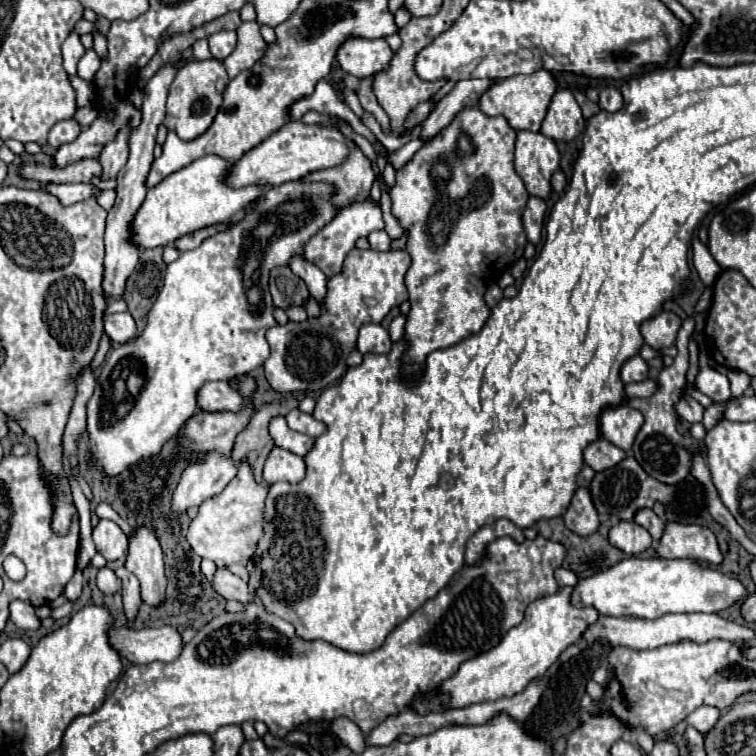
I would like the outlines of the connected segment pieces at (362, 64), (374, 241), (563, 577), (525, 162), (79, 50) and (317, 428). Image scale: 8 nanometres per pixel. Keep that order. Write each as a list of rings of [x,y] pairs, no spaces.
[[[348,38],[338,48],[336,60],[346,74],[366,78],[388,68],[392,60],[392,50],[384,38]]]
[[[384,230],[370,232],[368,242],[370,242],[370,248],[372,248],[372,250],[382,250],[382,252],[384,252],[384,250],[390,250],[390,244],[392,244],[390,236],[388,236]]]
[[[556,568],[554,576],[556,576],[556,582],[560,586],[574,586],[578,582],[578,576],[572,570],[566,570],[566,568]]]
[[[520,130],[516,138],[516,174],[524,180],[530,196],[546,200],[552,192],[550,178],[560,166],[556,142],[544,134]]]
[[[72,32],[66,42],[62,44],[62,58],[64,58],[64,70],[70,74],[70,76],[76,76],[76,64],[78,60],[84,56],[86,48],[82,46],[80,42],[80,36],[76,32]]]
[[[294,408],[294,410],[290,410],[286,414],[286,422],[288,422],[288,426],[292,430],[302,432],[302,434],[308,434],[310,438],[318,438],[320,434],[326,432],[326,424],[324,422],[318,422],[314,416],[304,414],[298,408]]]

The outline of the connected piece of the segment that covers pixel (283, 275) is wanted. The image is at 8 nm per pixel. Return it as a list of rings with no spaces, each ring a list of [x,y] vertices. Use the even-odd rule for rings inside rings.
[[[274,268],[270,276],[270,292],[276,308],[304,306],[310,298],[310,292],[300,276],[296,276],[290,268]]]

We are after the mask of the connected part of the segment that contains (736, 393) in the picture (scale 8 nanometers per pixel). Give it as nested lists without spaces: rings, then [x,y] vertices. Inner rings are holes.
[[[729,369],[727,377],[730,381],[732,397],[738,398],[750,386],[751,377],[740,370]]]

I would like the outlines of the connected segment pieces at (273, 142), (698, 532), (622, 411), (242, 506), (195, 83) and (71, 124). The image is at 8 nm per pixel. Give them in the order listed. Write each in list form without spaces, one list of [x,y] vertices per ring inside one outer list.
[[[290,120],[268,140],[264,140],[260,146],[246,152],[234,164],[234,170],[228,176],[228,184],[232,184],[234,188],[242,188],[248,184],[262,184],[266,188],[280,186],[290,180],[300,180],[310,172],[344,164],[352,148],[356,148],[356,142],[346,138],[336,126],[330,126],[330,124],[316,126],[316,124]]]
[[[668,522],[662,540],[656,544],[656,552],[660,558],[692,558],[696,562],[702,564],[710,564],[710,566],[718,566],[722,562],[722,552],[718,548],[716,536],[712,534],[712,530],[704,528],[704,526],[684,526],[678,522]]]
[[[628,404],[606,408],[600,418],[602,436],[606,440],[612,440],[612,444],[624,450],[632,448],[634,438],[642,424],[644,424],[644,416],[638,410],[630,408]]]
[[[248,460],[238,466],[236,478],[216,496],[200,504],[198,516],[190,522],[188,542],[200,558],[212,560],[218,568],[228,568],[232,564],[248,564],[256,552],[256,544],[264,534],[264,500],[268,496],[268,484],[254,480],[254,470]]]
[[[210,58],[210,60],[202,60],[202,62],[188,62],[178,72],[178,76],[174,78],[174,82],[170,86],[164,126],[168,130],[174,130],[178,134],[178,138],[184,142],[190,142],[190,140],[202,136],[210,128],[214,116],[220,110],[222,94],[224,94],[224,88],[228,86],[228,82],[230,82],[230,78],[220,60]]]
[[[68,118],[68,120],[62,120],[60,124],[56,124],[50,134],[48,134],[48,144],[52,148],[60,148],[62,144],[68,144],[72,140],[78,138],[78,134],[82,132],[80,124],[74,120],[74,118]]]

